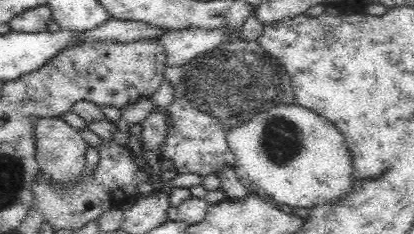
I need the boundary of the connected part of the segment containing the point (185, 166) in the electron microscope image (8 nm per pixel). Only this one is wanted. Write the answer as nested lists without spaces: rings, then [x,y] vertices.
[[[232,39],[200,53],[189,63],[182,66],[182,75],[179,83],[174,87],[173,101],[167,107],[167,129],[163,145],[156,149],[160,160],[171,160],[179,174],[195,173],[201,178],[218,174],[226,166],[236,166],[235,156],[228,146],[225,133],[233,125],[241,121],[249,121],[255,113],[259,113],[266,105],[291,105],[296,103],[293,88],[290,87],[289,74],[281,68],[279,60],[269,55],[257,40],[247,41]]]

